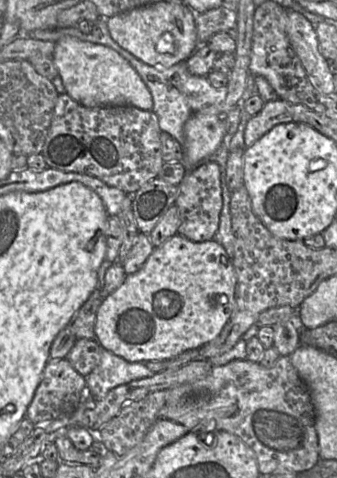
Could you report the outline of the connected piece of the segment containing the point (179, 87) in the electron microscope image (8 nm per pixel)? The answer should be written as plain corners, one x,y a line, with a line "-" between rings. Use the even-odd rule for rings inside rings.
99,16
97,20
91,21
94,23
93,26
97,26
102,30
101,37
95,37
91,32
87,34
87,36
84,36
84,38
79,39
108,46
117,51
130,62
151,92
153,98
152,111
158,117
158,123
161,131
169,133
183,146
185,141
185,122
191,115
200,110
202,107
222,103
226,99
228,93
227,86
214,88
208,81
207,76
196,76
191,74
188,71
186,60
180,61
168,68
156,68
155,66
151,66
140,61
112,39
107,27
108,18
109,17

